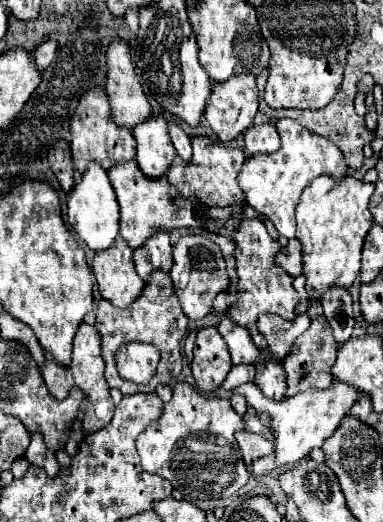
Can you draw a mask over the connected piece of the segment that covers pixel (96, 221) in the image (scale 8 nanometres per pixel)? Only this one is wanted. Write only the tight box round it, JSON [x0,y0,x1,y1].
[67,161,119,251]

